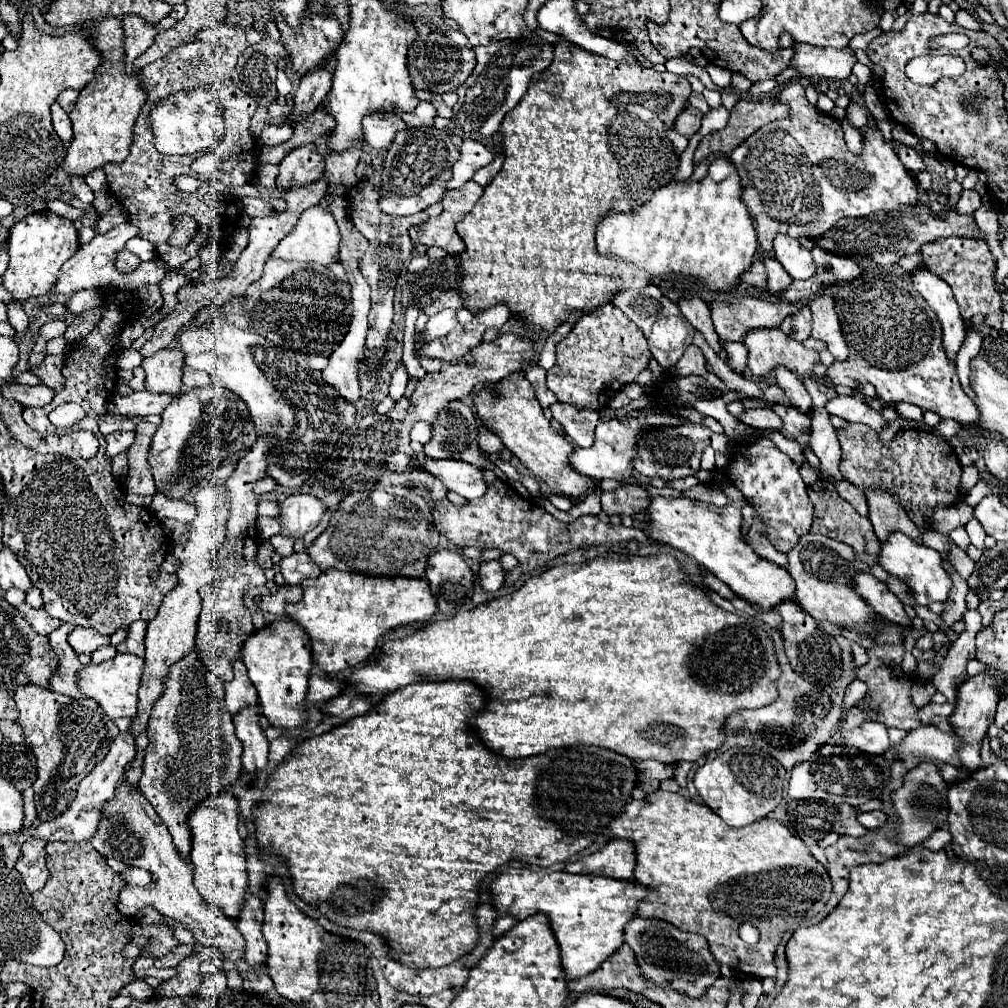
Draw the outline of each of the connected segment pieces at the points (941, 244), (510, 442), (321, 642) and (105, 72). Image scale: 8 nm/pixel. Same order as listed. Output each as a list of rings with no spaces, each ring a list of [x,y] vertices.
[[[966,237],[938,239],[938,241],[922,247],[922,257],[924,257],[924,267],[930,269],[932,273],[936,273],[938,277],[946,279],[946,283],[952,287],[964,319],[970,319],[978,313],[990,315],[994,311],[1000,311],[1002,299],[1000,299],[1000,291],[994,287],[996,261],[984,239],[978,239],[978,237],[974,237],[974,239],[966,239]]]
[[[512,373],[504,381],[494,383],[492,389],[486,387],[478,391],[474,395],[474,409],[484,427],[496,433],[502,443],[522,461],[522,465],[530,469],[554,493],[578,499],[594,483],[570,467],[568,455],[574,451],[574,447],[568,439],[560,437],[552,423],[544,417],[542,407],[534,397],[534,389],[530,387],[530,381],[524,377],[524,373]]]
[[[328,569],[318,579],[304,579],[302,591],[304,595],[298,603],[286,603],[286,617],[296,621],[310,635],[314,665],[326,675],[364,663],[392,629],[424,623],[436,613],[436,601],[426,579],[366,577]]]
[[[104,17],[92,25],[94,45],[102,53],[102,63],[95,71],[95,78],[79,94],[76,107],[72,109],[74,139],[66,151],[64,169],[72,175],[86,175],[104,163],[122,163],[128,157],[130,143],[134,139],[136,115],[148,101],[146,87],[142,87],[138,73],[126,73],[124,65],[124,27],[120,19]]]

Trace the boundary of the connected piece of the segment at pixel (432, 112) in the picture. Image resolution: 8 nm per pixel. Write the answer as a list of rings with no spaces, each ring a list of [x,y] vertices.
[[[420,101],[418,107],[412,113],[404,113],[402,109],[398,109],[398,115],[402,117],[402,121],[408,127],[430,129],[432,123],[434,123],[434,117],[436,117],[436,109],[434,109],[434,105],[430,101]]]

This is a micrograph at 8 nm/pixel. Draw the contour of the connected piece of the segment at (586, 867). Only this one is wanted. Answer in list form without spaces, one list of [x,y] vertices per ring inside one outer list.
[[[612,839],[600,851],[568,863],[568,873],[594,873],[614,879],[632,879],[636,867],[636,845],[628,839]]]

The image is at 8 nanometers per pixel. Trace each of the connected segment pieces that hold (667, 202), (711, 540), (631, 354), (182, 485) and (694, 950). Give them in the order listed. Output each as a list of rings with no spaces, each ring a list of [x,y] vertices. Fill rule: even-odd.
[[[718,157],[710,163],[702,181],[672,179],[670,185],[654,191],[650,201],[642,203],[634,211],[610,211],[596,229],[596,245],[604,255],[614,255],[642,267],[654,281],[668,281],[672,273],[682,273],[698,277],[704,287],[714,291],[728,291],[736,287],[738,275],[750,267],[758,249],[758,239],[750,213],[742,203],[742,181],[738,179],[738,171],[734,171],[728,157]]]
[[[734,487],[730,489],[729,505],[716,507],[704,501],[686,499],[686,497],[652,497],[648,507],[648,521],[646,533],[650,539],[658,543],[666,543],[670,547],[682,549],[690,557],[694,557],[702,567],[714,573],[720,581],[724,581],[736,595],[758,603],[764,611],[770,611],[780,601],[794,599],[794,581],[786,573],[784,567],[778,567],[766,559],[762,559],[742,537],[740,519],[742,519],[742,505],[746,503],[744,497],[738,497],[740,491]]]
[[[610,303],[598,307],[594,313],[580,317],[568,337],[560,341],[556,349],[558,361],[548,371],[546,385],[558,397],[558,401],[594,411],[606,409],[608,401],[624,385],[632,383],[652,359],[644,333]]]
[[[198,387],[178,395],[166,411],[150,445],[148,463],[152,467],[156,489],[172,499],[184,499],[190,487],[204,475],[210,475],[226,463],[238,463],[250,451],[258,435],[250,423],[250,411],[234,391],[216,387]]]
[[[644,917],[632,919],[626,925],[624,935],[626,943],[636,953],[644,977],[656,985],[672,987],[680,993],[686,993],[688,997],[700,997],[720,977],[720,963],[710,953],[708,943],[702,935],[680,931],[678,927],[674,927],[672,923],[664,923],[662,919]]]

